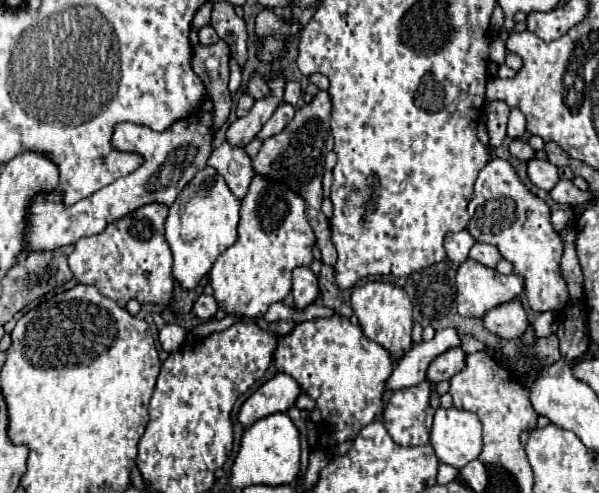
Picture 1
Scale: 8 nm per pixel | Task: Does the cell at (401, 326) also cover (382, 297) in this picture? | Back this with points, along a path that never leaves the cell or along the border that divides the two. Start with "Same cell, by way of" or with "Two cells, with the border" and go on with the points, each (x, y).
Same cell, by way of (383, 314)

